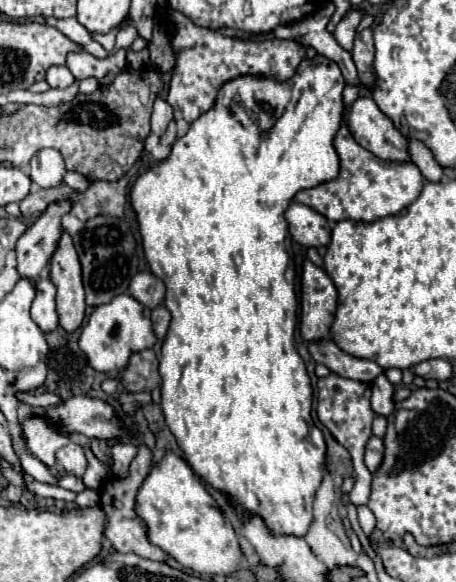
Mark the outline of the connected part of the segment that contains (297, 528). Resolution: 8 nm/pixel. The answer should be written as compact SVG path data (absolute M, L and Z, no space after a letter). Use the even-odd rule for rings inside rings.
M317 54L313 60L303 56L299 68L291 82L273 82L273 78L257 78L255 76L237 76L223 84L217 94L215 104L203 116L199 116L187 130L185 136L179 136L171 148L171 154L165 160L159 160L147 172L143 172L133 188L131 188L131 206L135 210L139 232L143 236L143 252L147 264L155 276L165 282L167 296L165 306L171 312L171 326L167 338L163 342L159 374L161 374L161 408L165 414L165 422L169 430L175 434L185 460L195 470L195 474L207 480L213 488L223 492L241 508L263 516L265 524L273 534L295 534L305 536L309 524L313 520L313 498L323 480L325 470L325 440L321 430L313 424L311 418L311 380L307 376L305 364L299 358L293 346L295 320L297 320L297 294L295 294L295 262L291 252L291 234L287 232L285 210L291 204L295 192L303 188L315 188L315 184L325 184L327 180L335 180L335 172L339 172L339 156L335 156L335 132L343 120L343 88L345 78L337 66L337 62ZM273 128L273 138L265 138Z

